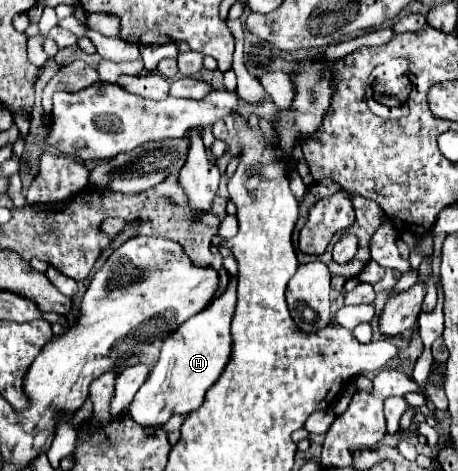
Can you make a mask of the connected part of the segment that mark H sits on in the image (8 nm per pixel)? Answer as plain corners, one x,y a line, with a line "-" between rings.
229,254
223,260
223,268
229,272
229,286
207,310
195,314
195,318
189,318
179,326
179,330
173,330
161,348
161,358
151,370
151,378
139,388
139,394
135,394
129,414
139,422
141,426
159,426
165,424
173,414
189,414
197,410
203,404
205,392
219,380
221,372
225,370
229,358
231,358
231,320
235,314
237,304
237,262
233,254

